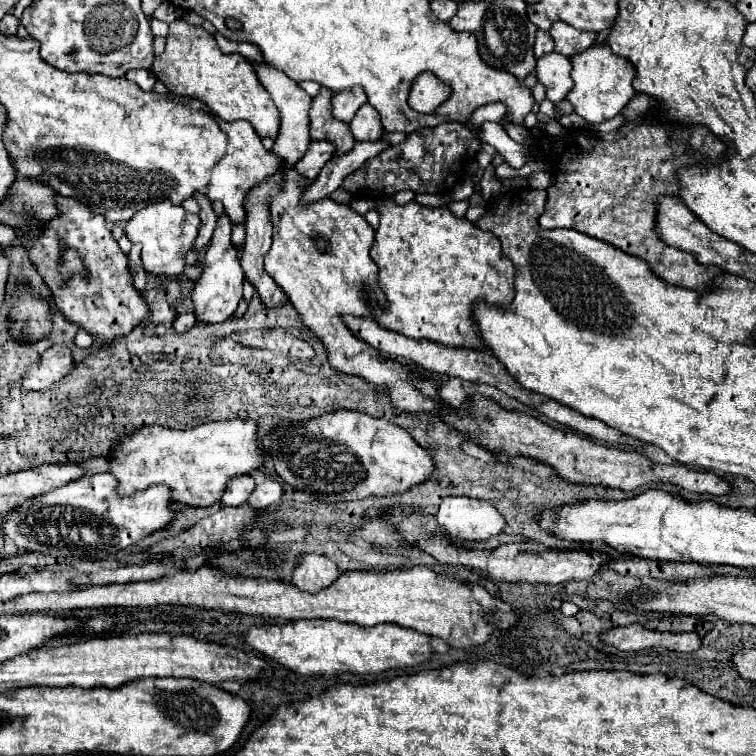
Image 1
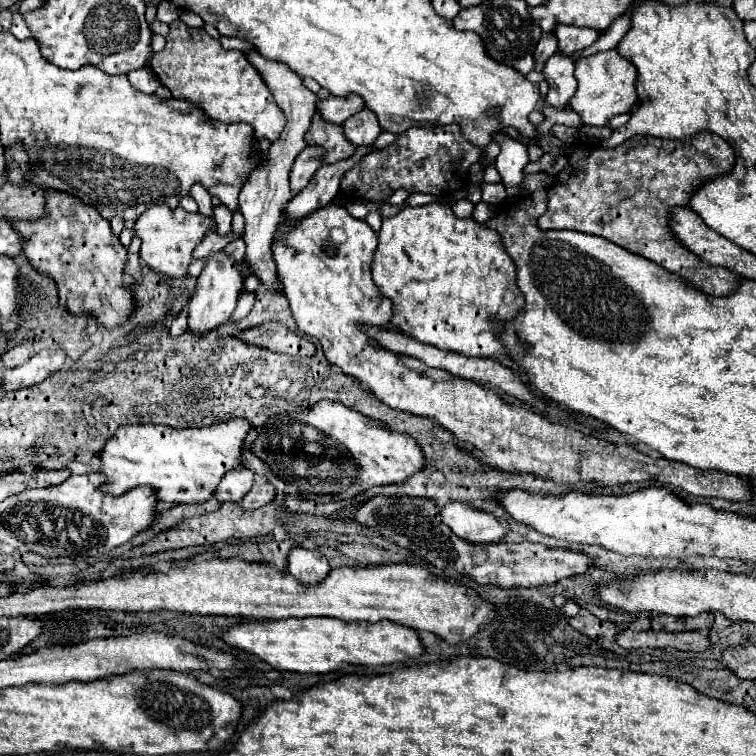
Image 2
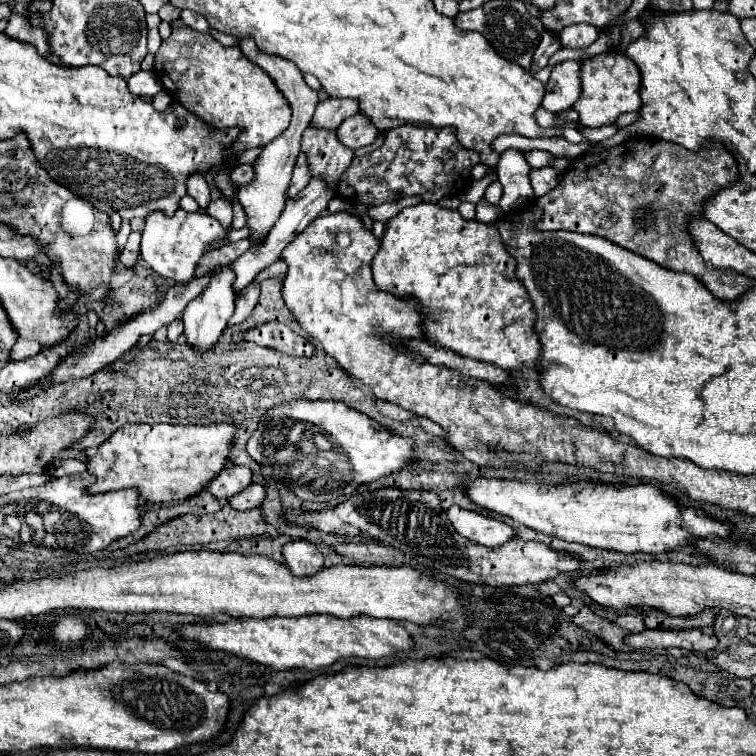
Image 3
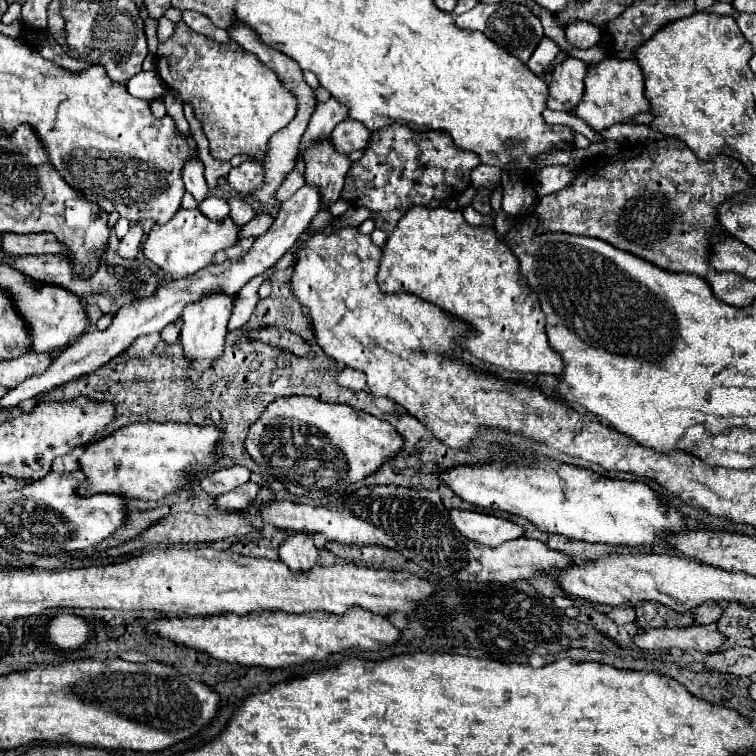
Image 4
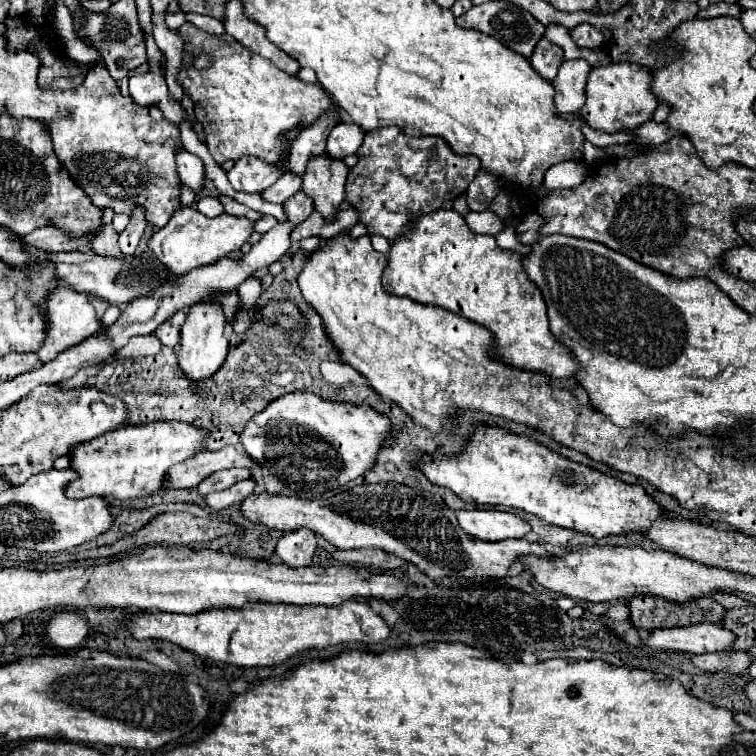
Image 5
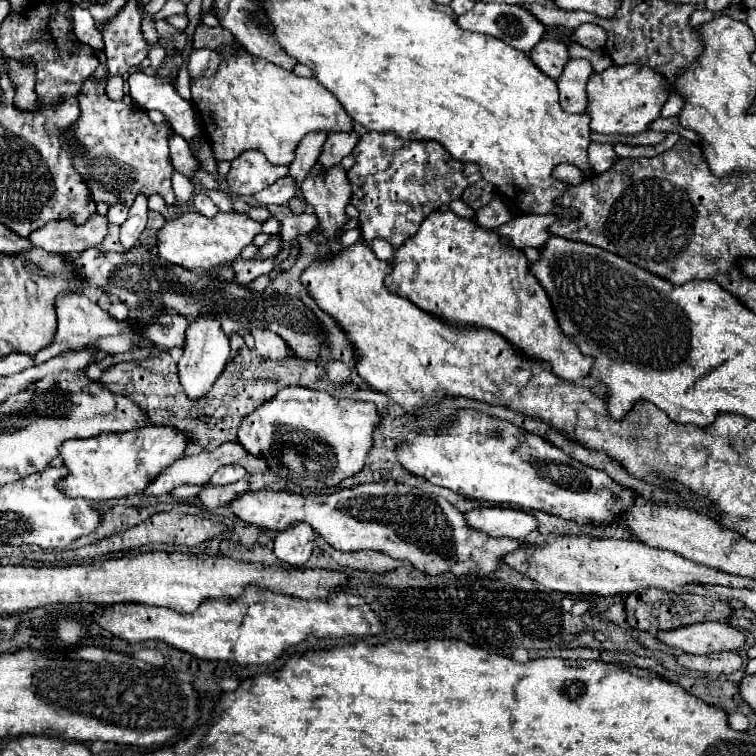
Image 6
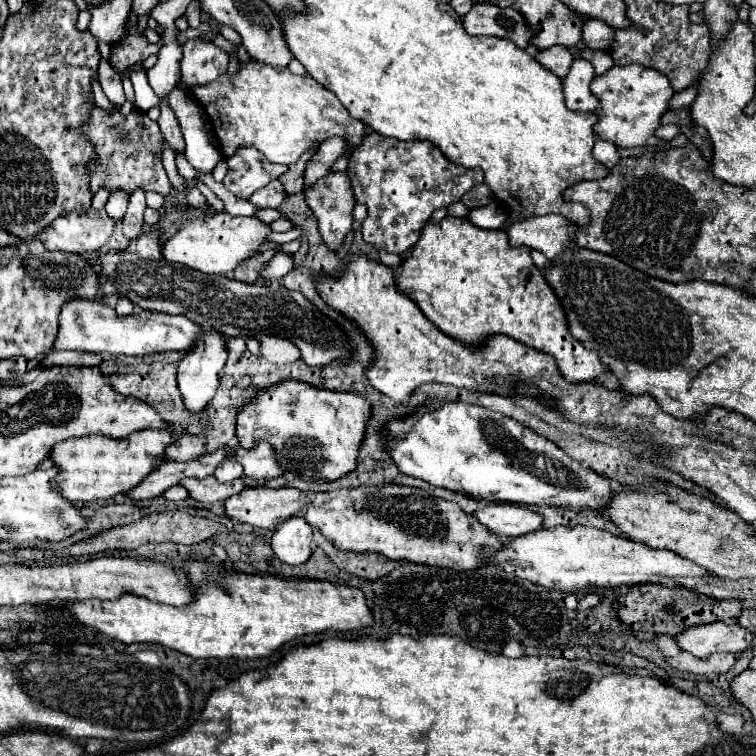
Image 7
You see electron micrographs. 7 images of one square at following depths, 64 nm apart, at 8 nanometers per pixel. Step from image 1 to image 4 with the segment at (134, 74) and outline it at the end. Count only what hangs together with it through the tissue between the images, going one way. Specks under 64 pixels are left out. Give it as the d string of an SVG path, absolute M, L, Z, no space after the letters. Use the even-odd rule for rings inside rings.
M140 72L128 80L128 92L136 98L144 100L154 100L156 96L164 96L166 84L160 80L158 72Z

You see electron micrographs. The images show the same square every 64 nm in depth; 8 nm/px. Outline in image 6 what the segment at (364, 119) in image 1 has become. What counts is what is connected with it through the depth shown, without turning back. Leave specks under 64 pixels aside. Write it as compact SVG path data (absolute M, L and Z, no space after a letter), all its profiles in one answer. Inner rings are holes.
M356 130L352 132L332 132L324 144L324 150L322 150L322 156L320 156L320 164L324 168L330 168L334 164L340 164L340 160L344 156L350 156L354 146L358 144L358 138L360 134Z

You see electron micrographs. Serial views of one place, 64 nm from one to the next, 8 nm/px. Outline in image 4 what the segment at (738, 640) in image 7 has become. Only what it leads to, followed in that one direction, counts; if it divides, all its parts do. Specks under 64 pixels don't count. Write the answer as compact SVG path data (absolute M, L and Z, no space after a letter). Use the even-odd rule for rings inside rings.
M706 626L690 628L664 628L664 630L646 630L634 636L634 644L642 650L654 648L682 648L698 652L718 652L724 644L724 636L718 630Z

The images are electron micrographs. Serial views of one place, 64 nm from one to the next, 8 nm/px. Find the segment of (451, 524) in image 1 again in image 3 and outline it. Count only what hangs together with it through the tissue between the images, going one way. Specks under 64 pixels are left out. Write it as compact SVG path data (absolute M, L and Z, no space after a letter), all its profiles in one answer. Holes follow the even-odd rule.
M450 506L446 516L460 536L482 546L500 546L514 536L514 528L506 522L464 510L460 506Z

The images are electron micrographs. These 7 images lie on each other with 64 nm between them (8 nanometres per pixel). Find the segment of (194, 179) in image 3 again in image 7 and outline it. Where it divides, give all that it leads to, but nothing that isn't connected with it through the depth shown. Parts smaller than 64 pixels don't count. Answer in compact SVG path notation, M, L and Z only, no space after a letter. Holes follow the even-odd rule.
M164 104L160 106L160 128L162 128L162 134L164 134L164 140L168 142L168 146L176 152L176 154L184 154L184 138L182 138L182 132L178 128L178 120L174 120L174 112L170 112L170 108Z

